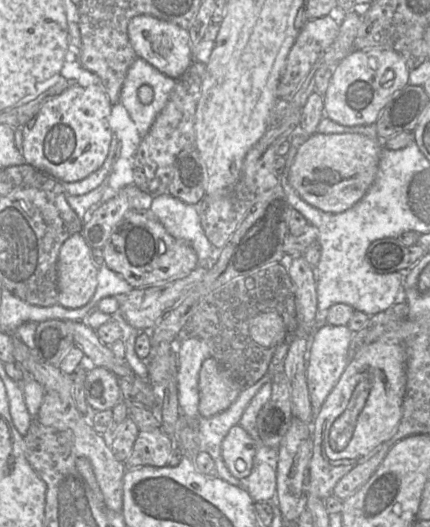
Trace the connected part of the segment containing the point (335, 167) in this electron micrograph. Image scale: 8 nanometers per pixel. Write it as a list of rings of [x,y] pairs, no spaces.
[[[314,133],[310,135],[306,141],[297,150],[296,156],[288,169],[287,181],[294,188],[297,194],[312,206],[328,213],[340,213],[355,205],[367,192],[369,187],[374,182],[377,174],[380,153],[382,147],[382,140],[373,140],[360,133]]]

